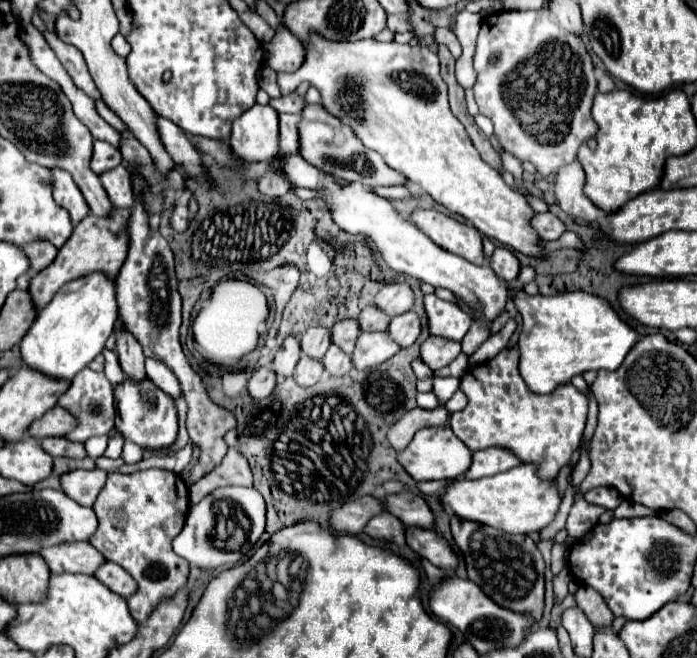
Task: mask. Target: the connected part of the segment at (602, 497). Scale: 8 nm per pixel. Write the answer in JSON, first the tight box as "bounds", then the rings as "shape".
{"bounds":[585,487,621,509],"shape":[[[593,487],[585,493],[585,499],[593,505],[601,505],[605,509],[615,509],[621,503],[621,495],[613,487]]]}

